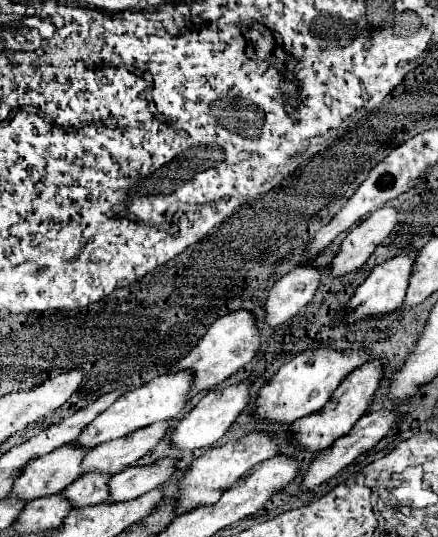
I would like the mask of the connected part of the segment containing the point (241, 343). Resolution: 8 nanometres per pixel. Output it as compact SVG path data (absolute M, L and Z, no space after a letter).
M247 310L231 312L223 318L219 318L217 322L213 322L211 328L207 330L207 334L199 340L199 344L183 360L175 362L171 366L171 370L173 372L189 370L193 374L193 386L189 390L189 398L193 398L201 390L209 390L209 388L221 384L225 378L229 378L239 368L243 368L247 362L251 362L251 358L255 356L255 352L259 348L259 338L261 336L259 336L259 330L255 328L251 312L247 312Z

